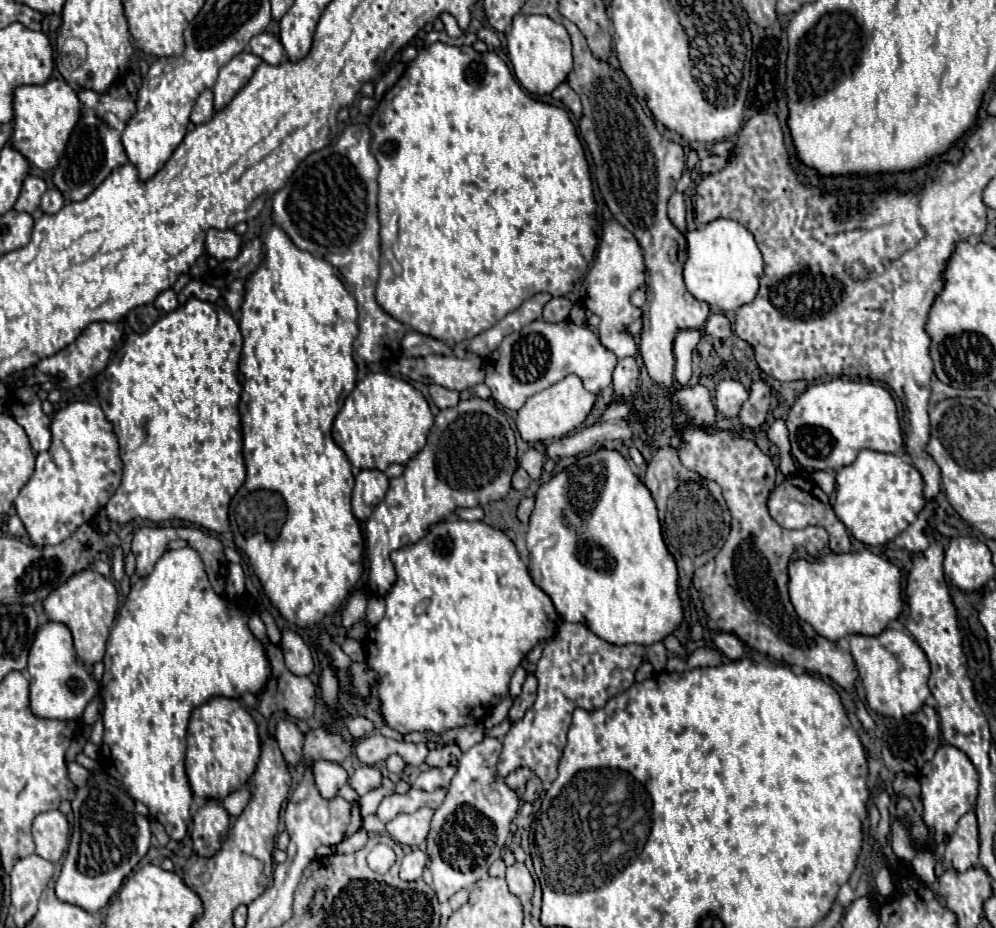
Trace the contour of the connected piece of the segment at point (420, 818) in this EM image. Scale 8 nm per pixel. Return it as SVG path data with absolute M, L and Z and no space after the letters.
M421 807L411 815L399 815L387 823L387 833L401 845L419 847L427 839L431 817L433 817L433 809L429 807Z

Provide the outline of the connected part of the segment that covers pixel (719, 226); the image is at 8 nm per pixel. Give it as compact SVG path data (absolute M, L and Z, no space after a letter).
M715 219L703 229L689 231L687 235L687 261L683 269L687 291L709 305L717 305L721 311L739 309L755 299L759 289L759 277L763 275L761 251L753 235L731 219Z

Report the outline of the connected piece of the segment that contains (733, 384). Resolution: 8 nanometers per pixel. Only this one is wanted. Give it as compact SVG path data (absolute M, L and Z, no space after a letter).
M725 379L725 381L717 383L717 387L715 387L715 409L725 419L739 417L741 405L745 401L747 401L747 389L739 381Z

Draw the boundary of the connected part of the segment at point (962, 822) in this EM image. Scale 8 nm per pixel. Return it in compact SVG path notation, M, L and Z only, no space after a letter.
M969 811L959 819L959 823L955 827L955 833L949 837L943 859L953 869L967 871L969 867L977 865L977 855L979 855L977 819L975 819L975 813Z

